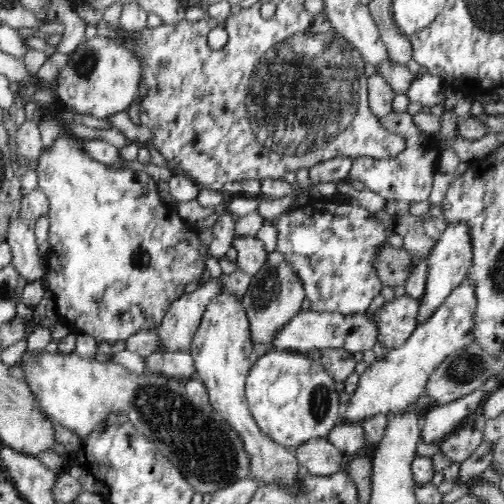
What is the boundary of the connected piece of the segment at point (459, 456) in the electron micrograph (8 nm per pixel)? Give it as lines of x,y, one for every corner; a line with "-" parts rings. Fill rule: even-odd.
471,428
450,434
438,446
438,452
445,454
451,462
462,463
484,440
484,431
-
448,437
448,440
447,440

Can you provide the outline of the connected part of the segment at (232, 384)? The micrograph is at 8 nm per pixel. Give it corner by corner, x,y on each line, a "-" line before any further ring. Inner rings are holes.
222,289
204,311
198,332
188,351
194,359
195,377
204,382
212,408
239,435
245,452
248,452
249,476
258,485
280,487
288,493
304,493
307,482
300,476
304,468
300,466
293,449
274,442
264,434
248,406
245,384
253,365
250,361
252,347
251,325
245,308
230,291

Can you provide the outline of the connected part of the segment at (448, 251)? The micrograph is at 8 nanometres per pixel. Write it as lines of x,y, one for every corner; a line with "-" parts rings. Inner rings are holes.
453,220
448,224
440,239
436,241
436,246
427,260
428,276
426,280
426,290
419,300
418,324
428,320
445,298
454,291
466,278
468,278
471,267
474,265
475,244
472,240
472,228
469,220

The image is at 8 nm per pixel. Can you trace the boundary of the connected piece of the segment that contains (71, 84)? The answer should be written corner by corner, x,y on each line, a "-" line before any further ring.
96,34
93,38
84,39
77,49
70,53
66,66
58,74
56,96
74,111
89,114
98,119
122,110
139,94
139,82
142,81
142,62
138,55
118,39

